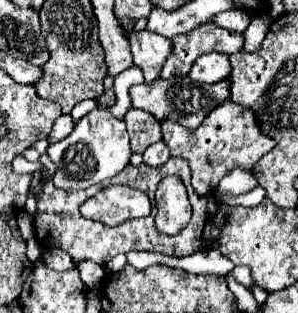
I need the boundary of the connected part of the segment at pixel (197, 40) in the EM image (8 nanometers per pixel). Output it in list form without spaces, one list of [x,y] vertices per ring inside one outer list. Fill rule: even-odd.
[[[215,23],[199,25],[199,29],[173,37],[171,41],[175,47],[161,71],[161,79],[185,77],[191,65],[195,63],[195,59],[203,53],[219,51],[219,53],[231,55],[235,51],[241,51],[243,47],[243,35],[227,31]]]

